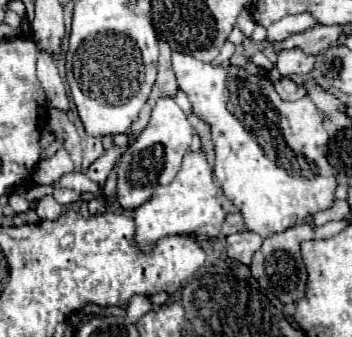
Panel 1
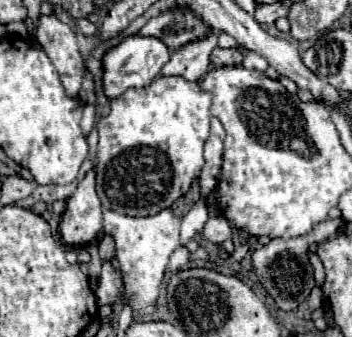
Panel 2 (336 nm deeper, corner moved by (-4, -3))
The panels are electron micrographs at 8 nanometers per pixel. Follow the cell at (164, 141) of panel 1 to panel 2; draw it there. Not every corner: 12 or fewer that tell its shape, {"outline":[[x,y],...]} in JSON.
{"outline":[[158,76],[98,124],[102,206],[150,216],[204,166],[212,96]]}

